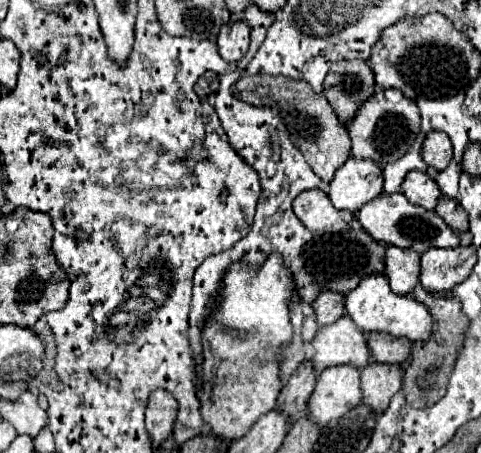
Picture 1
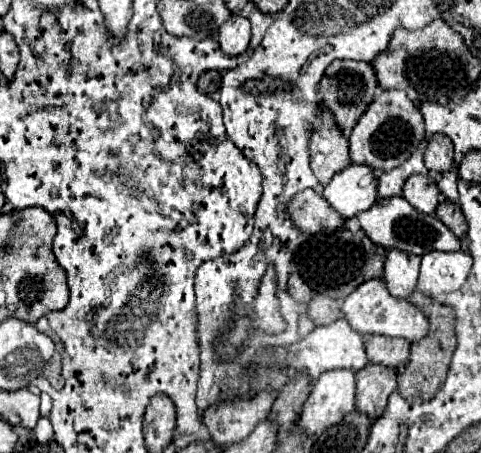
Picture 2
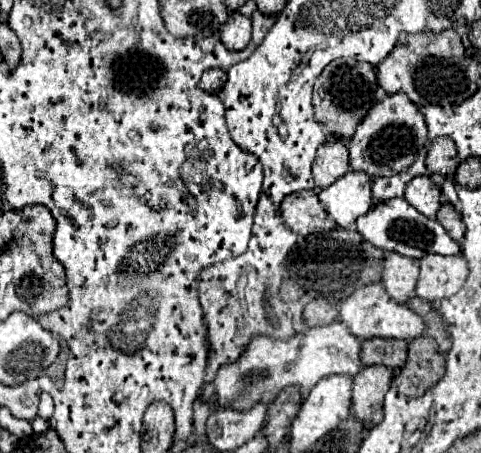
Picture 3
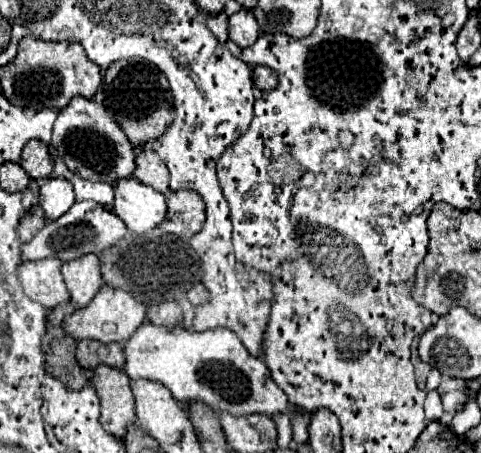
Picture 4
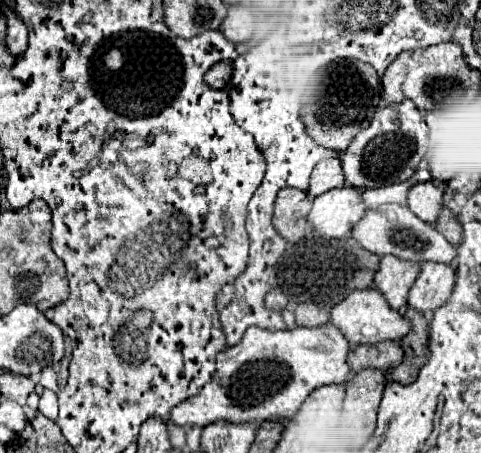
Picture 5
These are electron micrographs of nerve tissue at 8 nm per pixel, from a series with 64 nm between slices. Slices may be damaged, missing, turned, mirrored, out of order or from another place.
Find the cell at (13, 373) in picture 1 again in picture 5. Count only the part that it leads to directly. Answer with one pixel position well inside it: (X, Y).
(22, 343)

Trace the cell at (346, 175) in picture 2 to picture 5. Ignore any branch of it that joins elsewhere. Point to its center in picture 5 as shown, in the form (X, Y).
(332, 215)

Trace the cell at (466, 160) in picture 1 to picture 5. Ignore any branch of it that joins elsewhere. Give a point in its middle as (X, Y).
(466, 182)

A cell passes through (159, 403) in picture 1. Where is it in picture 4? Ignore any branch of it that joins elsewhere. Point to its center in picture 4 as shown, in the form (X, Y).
(326, 441)

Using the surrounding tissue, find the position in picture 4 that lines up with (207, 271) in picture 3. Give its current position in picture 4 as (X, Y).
(273, 271)

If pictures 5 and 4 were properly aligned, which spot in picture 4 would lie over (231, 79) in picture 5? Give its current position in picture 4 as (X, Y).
(249, 79)

